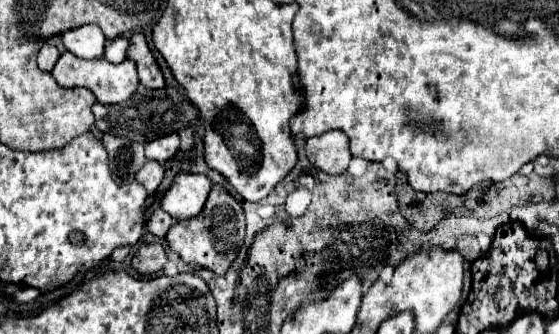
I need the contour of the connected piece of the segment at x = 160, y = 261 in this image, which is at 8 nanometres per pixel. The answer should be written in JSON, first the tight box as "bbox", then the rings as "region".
{"bbox":[132,243,166,275],"region":[[[150,243],[150,245],[142,245],[136,255],[132,257],[132,267],[140,273],[140,275],[148,275],[148,273],[158,273],[162,271],[166,265],[166,253],[164,247],[160,243]]]}

